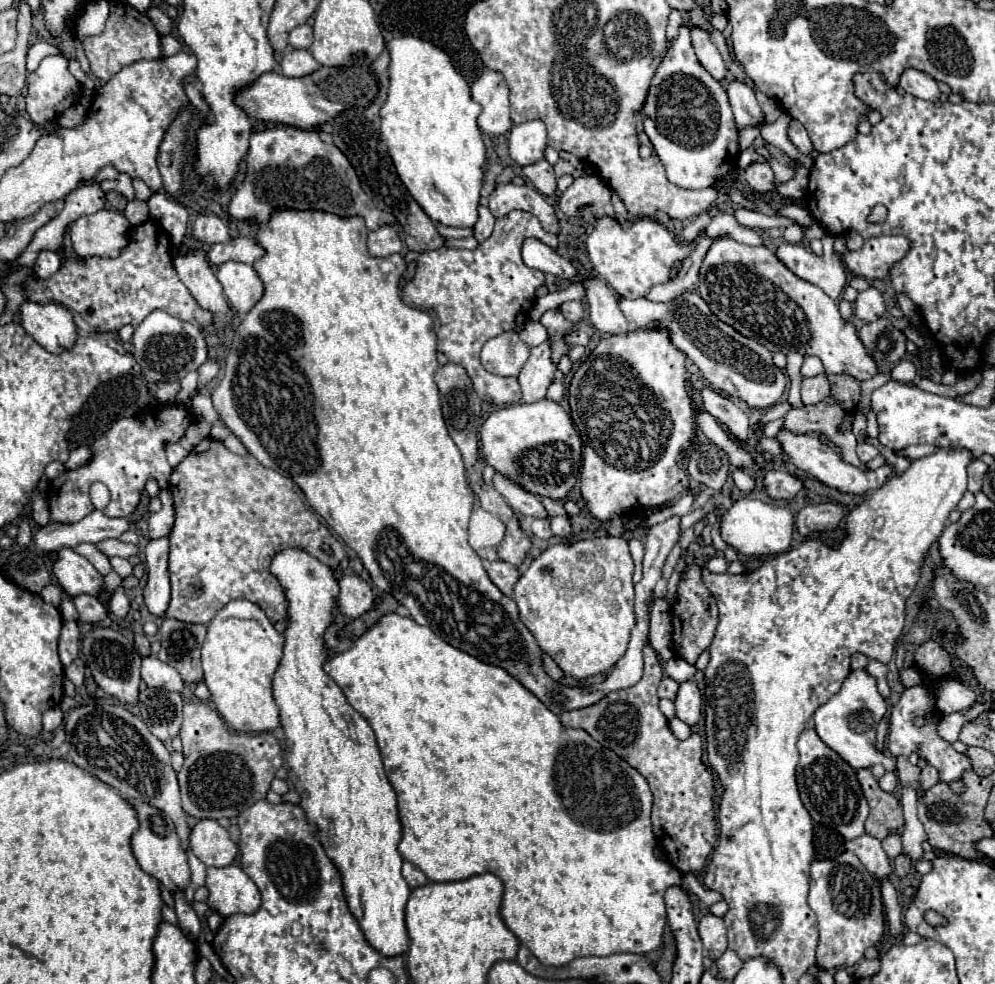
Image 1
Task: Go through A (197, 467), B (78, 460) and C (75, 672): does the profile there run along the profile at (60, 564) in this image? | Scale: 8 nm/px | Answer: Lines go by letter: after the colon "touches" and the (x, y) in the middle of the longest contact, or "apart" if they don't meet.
A: apart
B: apart
C: apart

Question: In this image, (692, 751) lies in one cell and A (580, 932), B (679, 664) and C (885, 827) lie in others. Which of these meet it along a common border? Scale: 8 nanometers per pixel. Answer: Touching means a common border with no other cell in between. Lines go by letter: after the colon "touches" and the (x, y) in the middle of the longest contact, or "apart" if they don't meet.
A: touches (628, 765)
B: touches (663, 669)
C: apart

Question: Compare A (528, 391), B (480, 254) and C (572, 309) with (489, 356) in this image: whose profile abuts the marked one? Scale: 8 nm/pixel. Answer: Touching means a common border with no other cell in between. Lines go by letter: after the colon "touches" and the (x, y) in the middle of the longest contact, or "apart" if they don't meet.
A: touches (524, 363)
B: touches (481, 351)
C: apart

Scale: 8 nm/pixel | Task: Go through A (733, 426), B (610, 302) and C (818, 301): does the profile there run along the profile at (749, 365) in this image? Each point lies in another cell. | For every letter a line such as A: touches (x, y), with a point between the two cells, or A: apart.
A: touches (718, 391)
B: touches (624, 313)
C: touches (731, 325)

